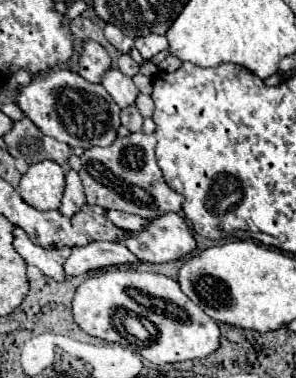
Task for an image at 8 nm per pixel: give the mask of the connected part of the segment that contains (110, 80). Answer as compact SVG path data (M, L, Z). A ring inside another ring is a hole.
M109 69L105 75L103 75L103 81L101 85L107 89L107 93L115 99L115 103L123 109L123 107L129 107L135 103L137 99L137 87L133 83L131 77L125 77L119 69Z

